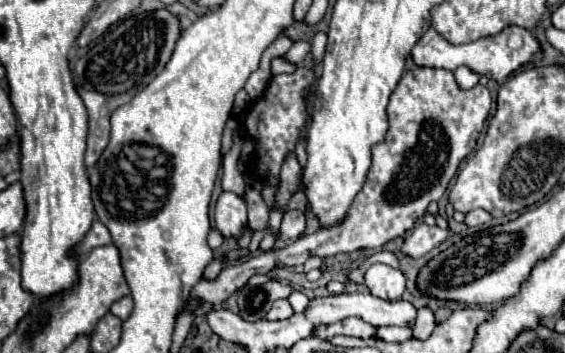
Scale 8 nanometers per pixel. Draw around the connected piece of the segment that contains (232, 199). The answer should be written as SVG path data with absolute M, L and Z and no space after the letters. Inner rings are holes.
M221 192L215 204L215 228L227 236L239 236L247 224L245 200L233 192Z

